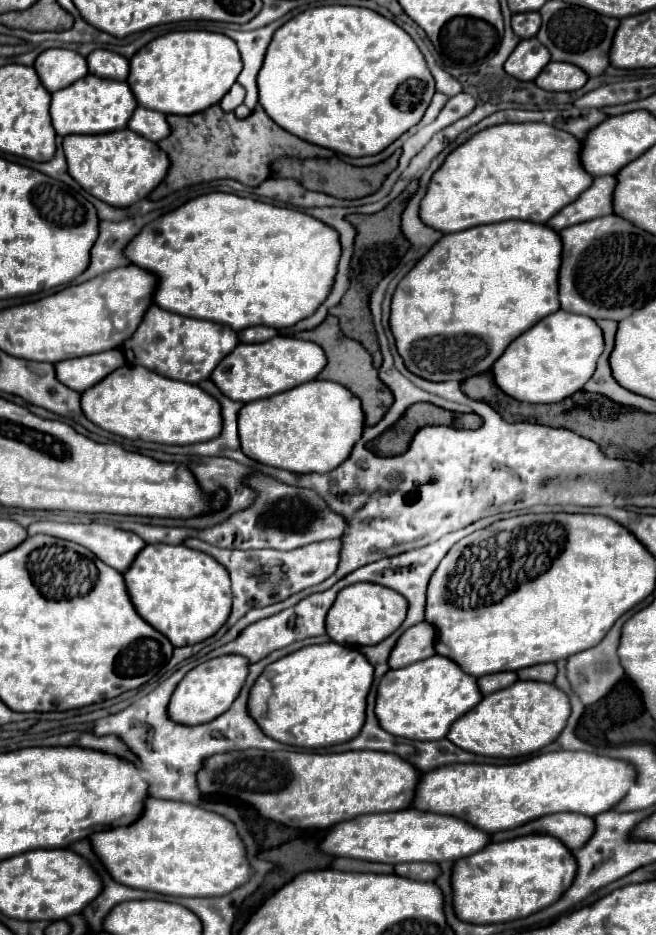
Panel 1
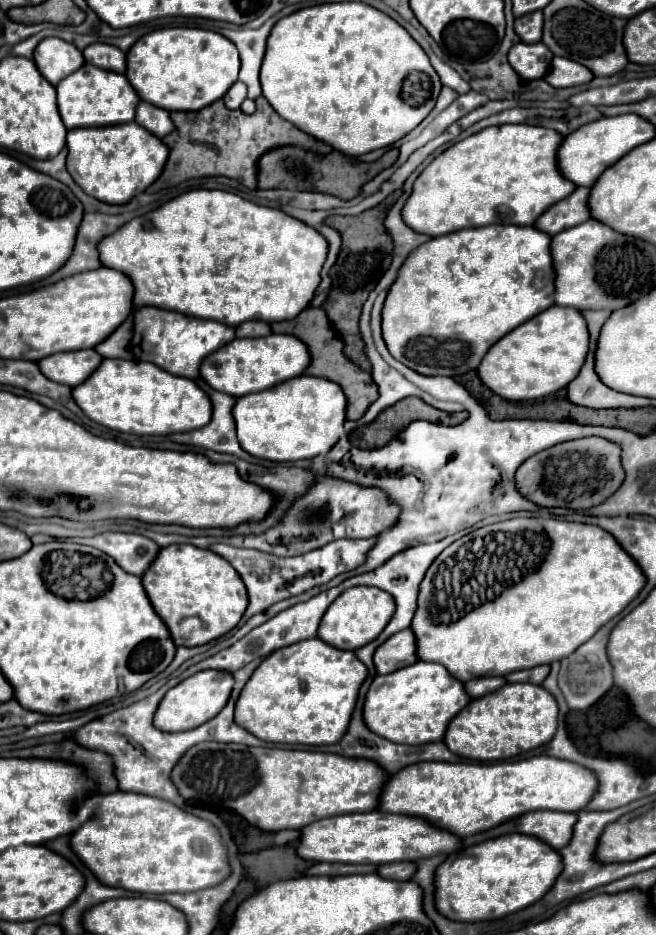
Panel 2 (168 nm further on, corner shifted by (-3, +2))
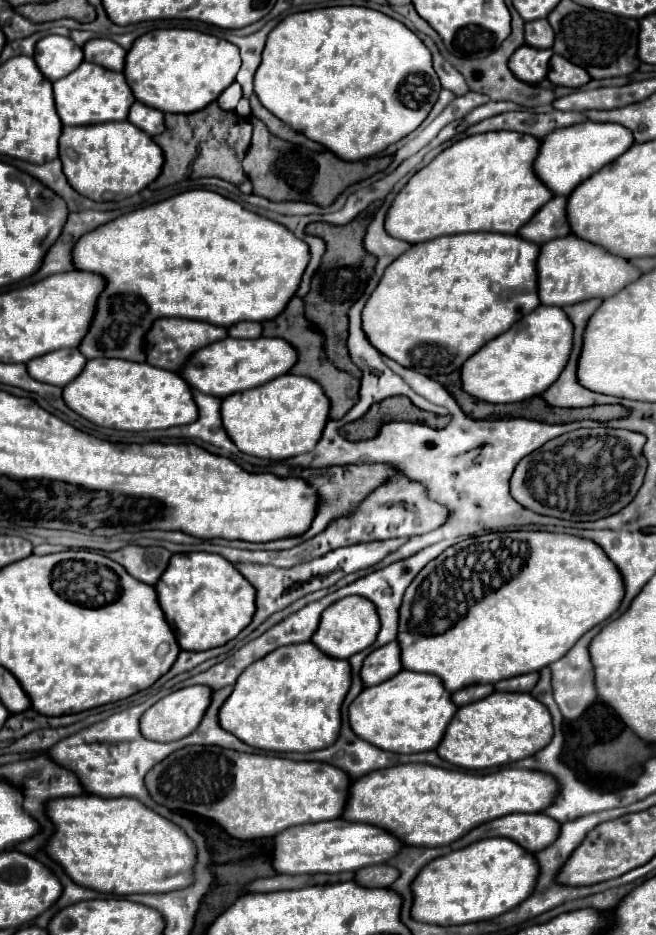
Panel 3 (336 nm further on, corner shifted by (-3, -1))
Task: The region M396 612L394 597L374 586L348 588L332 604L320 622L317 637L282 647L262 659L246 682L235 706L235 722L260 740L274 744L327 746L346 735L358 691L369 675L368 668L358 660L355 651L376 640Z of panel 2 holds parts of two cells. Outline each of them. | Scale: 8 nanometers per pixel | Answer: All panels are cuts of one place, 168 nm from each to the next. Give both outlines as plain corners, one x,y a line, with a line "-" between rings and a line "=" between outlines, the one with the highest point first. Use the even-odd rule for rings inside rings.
355,586
348,588
332,604
320,622
317,637
342,650
356,651
376,640
388,626
396,612
394,597
374,586
=
318,637
282,647
262,659
246,682
235,706
235,722
260,740
274,744
327,746
346,735
358,691
369,675
368,668
355,656
355,651
333,648

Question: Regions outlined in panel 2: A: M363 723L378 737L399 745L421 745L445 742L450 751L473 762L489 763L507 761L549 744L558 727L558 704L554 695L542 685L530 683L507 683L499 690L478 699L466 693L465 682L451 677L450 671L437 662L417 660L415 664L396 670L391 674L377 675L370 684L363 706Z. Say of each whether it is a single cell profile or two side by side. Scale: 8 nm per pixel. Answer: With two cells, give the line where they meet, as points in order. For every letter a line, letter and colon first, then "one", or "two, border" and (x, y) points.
A: two, border (472, 699), (449, 722), (443, 740)

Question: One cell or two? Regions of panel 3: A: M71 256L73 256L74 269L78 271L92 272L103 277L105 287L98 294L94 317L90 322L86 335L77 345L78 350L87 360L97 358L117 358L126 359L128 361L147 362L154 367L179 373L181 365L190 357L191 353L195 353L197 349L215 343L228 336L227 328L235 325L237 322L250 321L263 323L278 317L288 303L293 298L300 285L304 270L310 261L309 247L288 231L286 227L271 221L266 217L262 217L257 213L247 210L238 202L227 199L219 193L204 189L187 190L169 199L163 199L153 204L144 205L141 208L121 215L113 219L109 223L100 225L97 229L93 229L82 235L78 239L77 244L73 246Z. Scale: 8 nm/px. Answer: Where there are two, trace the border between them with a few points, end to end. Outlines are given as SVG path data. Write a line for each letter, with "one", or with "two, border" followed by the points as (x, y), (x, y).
A: two, border (226, 328), (203, 320), (159, 317), (144, 336), (143, 351), (146, 356), (145, 361)

